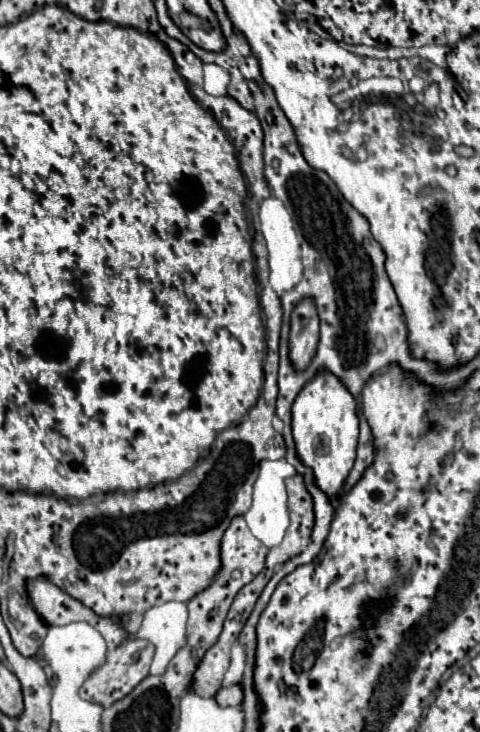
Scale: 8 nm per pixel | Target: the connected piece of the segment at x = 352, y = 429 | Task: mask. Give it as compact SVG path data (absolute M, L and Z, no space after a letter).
M318 372L304 384L292 404L292 432L300 460L314 470L316 484L330 498L336 498L356 458L358 412L356 398L332 372Z

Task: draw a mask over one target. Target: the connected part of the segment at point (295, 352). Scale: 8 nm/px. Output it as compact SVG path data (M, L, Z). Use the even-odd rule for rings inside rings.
M302 300L292 312L290 328L290 360L296 370L304 370L314 358L318 346L320 320L312 300Z

